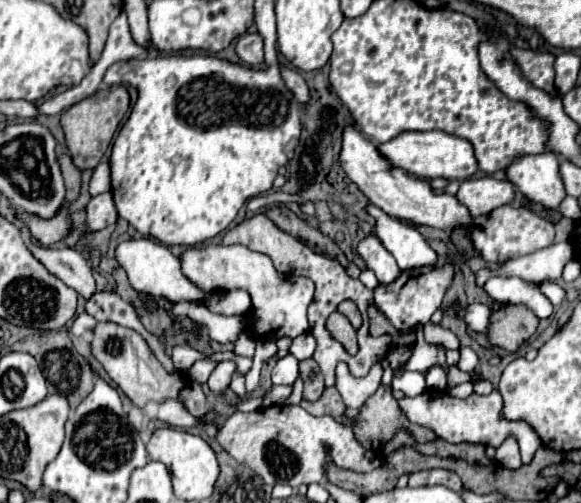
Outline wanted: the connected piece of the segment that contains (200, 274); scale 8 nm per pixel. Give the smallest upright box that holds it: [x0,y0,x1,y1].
[180,245,314,339]

